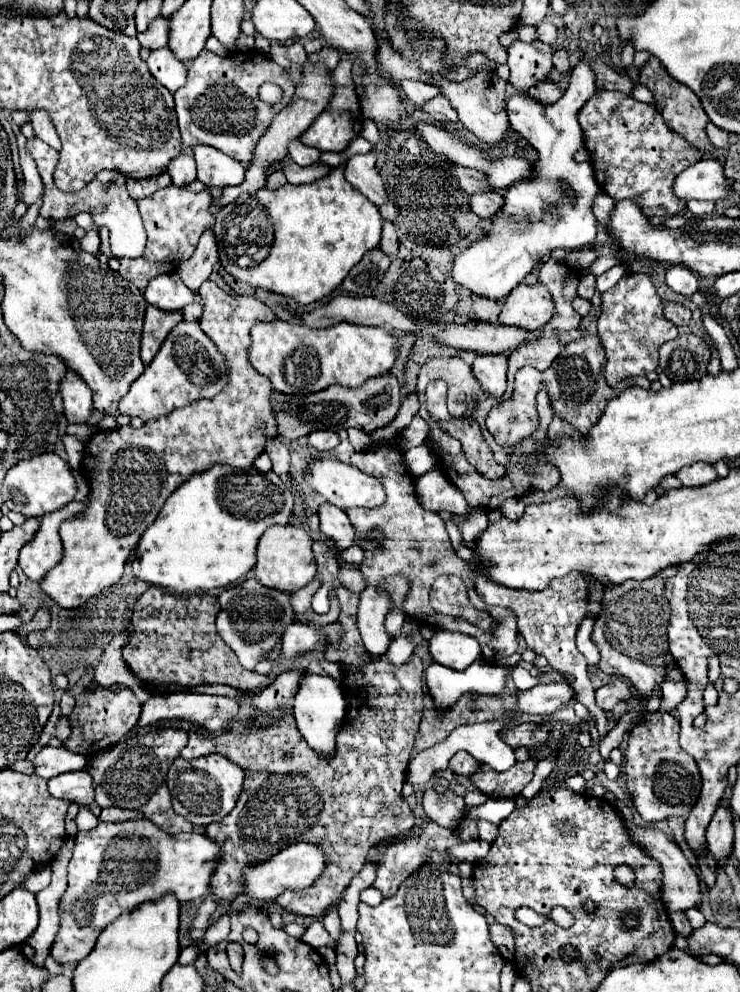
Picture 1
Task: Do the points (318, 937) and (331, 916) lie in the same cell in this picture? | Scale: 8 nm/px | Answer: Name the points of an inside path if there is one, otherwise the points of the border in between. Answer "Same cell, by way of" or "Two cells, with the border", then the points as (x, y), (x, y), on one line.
Two cells, with the border (322, 922), (324, 924), (324, 927), (326, 928), (326, 931), (332, 936), (332, 939), (336, 943)

